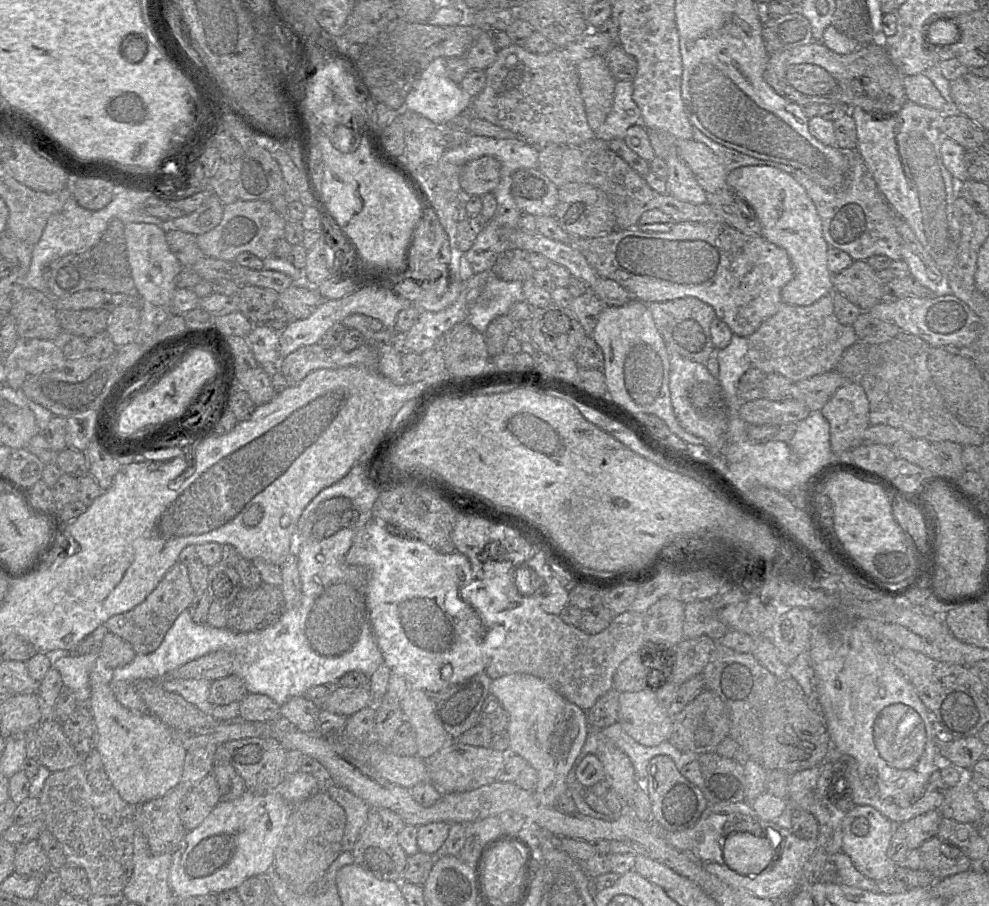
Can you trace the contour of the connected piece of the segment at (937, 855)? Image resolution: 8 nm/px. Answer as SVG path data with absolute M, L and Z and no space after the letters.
M938 836L923 842L919 849L924 869L936 880L966 872L973 862L959 847Z

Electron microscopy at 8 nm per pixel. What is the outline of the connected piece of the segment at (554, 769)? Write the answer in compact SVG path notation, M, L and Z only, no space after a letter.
M511 673L493 679L490 693L498 699L509 715L506 729L510 740L509 752L519 755L535 769L538 782L533 794L541 804L554 807L558 799L568 793L568 774L590 731L587 712L568 701L544 679L526 673Z

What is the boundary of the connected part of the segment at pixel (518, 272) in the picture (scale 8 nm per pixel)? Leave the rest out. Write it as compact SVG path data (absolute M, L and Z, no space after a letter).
M518 248L500 253L490 269L490 273L501 280L521 282L532 279L534 271L527 261L527 252Z

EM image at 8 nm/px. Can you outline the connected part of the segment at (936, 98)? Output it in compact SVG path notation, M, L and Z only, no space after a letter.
M917 74L903 77L903 85L909 102L934 109L941 113L949 111L948 103L925 75Z

